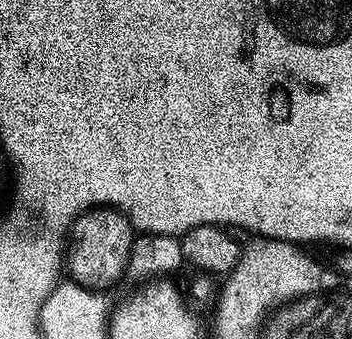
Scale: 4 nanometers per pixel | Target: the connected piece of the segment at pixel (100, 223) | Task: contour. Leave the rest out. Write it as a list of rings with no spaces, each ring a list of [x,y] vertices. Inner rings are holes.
[[[109,205],[91,207],[74,220],[68,231],[68,254],[64,263],[69,278],[91,289],[112,286],[122,274],[127,274],[135,238],[135,229],[123,211]]]

